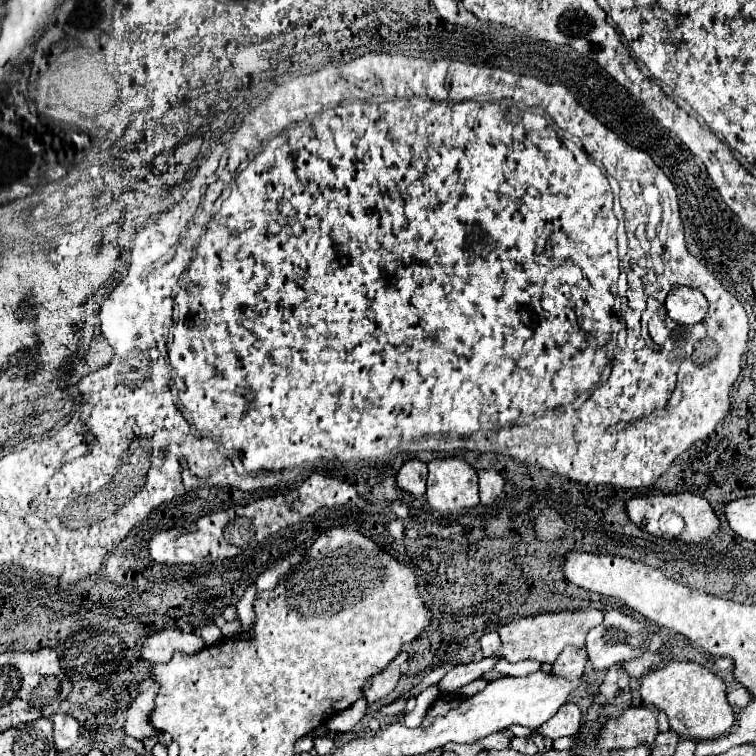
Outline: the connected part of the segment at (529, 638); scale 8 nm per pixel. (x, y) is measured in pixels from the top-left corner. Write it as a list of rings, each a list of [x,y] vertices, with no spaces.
[[[577,609],[564,611],[564,613],[540,613],[532,617],[514,619],[498,629],[502,639],[502,657],[510,663],[518,663],[526,659],[534,659],[538,663],[554,663],[562,653],[562,647],[568,647],[568,645],[582,647],[588,631],[600,625],[604,615],[605,611],[598,609]]]

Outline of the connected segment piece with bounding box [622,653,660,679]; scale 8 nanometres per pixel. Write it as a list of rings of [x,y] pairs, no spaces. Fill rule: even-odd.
[[[646,653],[646,655],[636,657],[636,659],[630,661],[630,663],[622,663],[622,669],[624,669],[630,677],[638,679],[638,677],[642,677],[646,671],[654,669],[658,663],[660,663],[660,653]]]

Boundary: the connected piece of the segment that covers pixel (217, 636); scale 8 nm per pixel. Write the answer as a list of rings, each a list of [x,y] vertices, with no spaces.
[[[212,623],[202,625],[202,627],[200,627],[200,635],[202,635],[202,639],[206,641],[206,645],[214,645],[214,643],[218,643],[218,641],[222,639],[220,629],[218,629],[216,625],[212,625]]]

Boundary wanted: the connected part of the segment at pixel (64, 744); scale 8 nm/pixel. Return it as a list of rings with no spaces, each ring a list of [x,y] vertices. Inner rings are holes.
[[[56,713],[52,717],[54,721],[54,743],[56,743],[56,751],[68,751],[76,745],[78,737],[80,737],[80,725],[76,723],[74,717],[66,715],[66,713]]]

